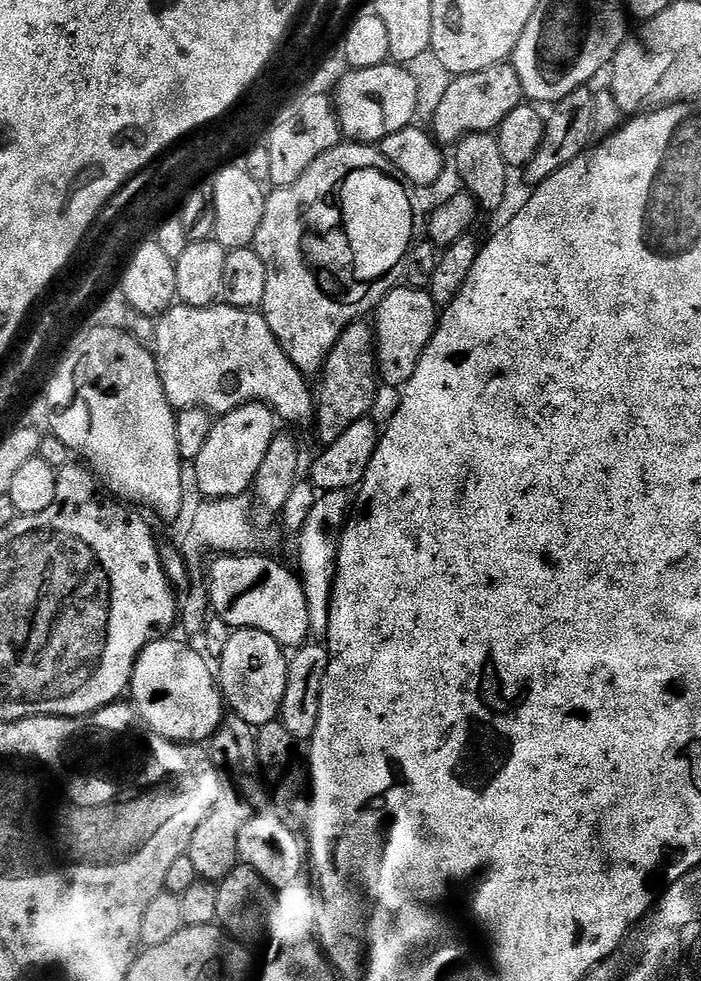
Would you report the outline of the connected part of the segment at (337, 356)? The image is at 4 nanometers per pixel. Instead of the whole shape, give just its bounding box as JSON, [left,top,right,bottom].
[315,322,378,445]

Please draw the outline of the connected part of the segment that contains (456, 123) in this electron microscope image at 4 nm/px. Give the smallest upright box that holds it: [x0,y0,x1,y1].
[430,63,525,146]

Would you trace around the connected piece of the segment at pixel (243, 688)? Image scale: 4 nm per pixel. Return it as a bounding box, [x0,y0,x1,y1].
[218,628,289,726]

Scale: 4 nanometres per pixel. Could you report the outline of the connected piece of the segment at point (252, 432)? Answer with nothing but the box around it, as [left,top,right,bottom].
[194,402,278,500]

